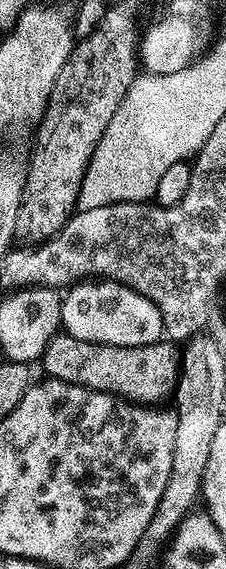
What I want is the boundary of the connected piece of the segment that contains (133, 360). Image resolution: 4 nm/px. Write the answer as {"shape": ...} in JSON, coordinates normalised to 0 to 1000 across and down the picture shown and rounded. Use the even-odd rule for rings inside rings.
{"shape":[[[257,585],[226,592],[208,613],[181,624],[173,645],[221,666],[257,666],[314,677],[381,680],[407,687],[478,687],[580,708],[695,712],[770,692],[792,657],[792,617],[748,599],[633,606],[628,610],[513,610],[438,606],[403,599],[350,599],[332,592]]]}

